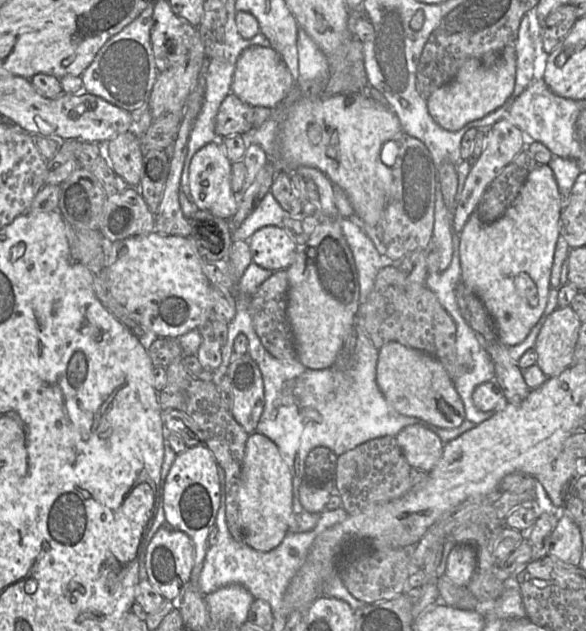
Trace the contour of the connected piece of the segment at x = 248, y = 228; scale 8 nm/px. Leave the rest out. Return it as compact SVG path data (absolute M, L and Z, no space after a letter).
M271 192L260 201L257 208L232 233L233 241L248 240L254 232L265 226L281 226L283 219L290 216L277 202Z

